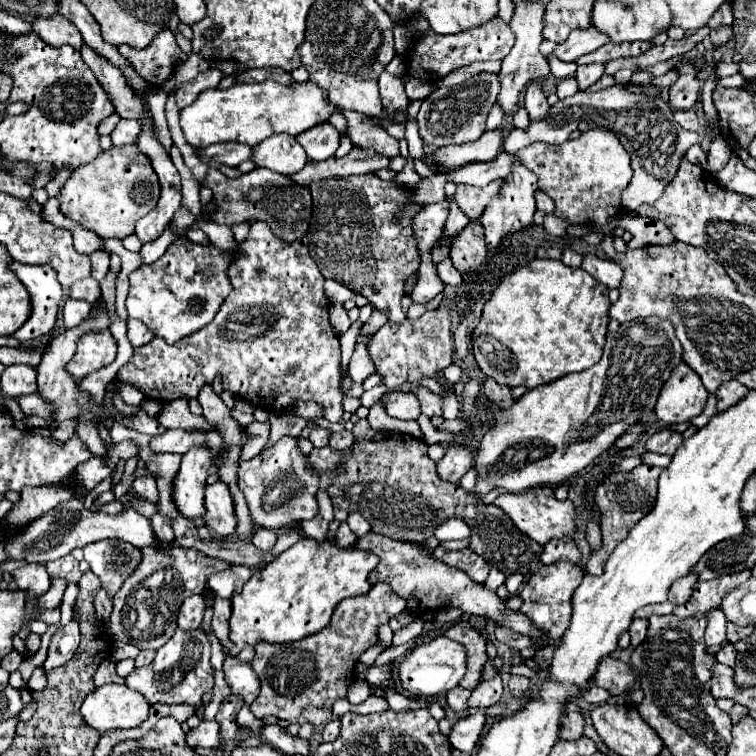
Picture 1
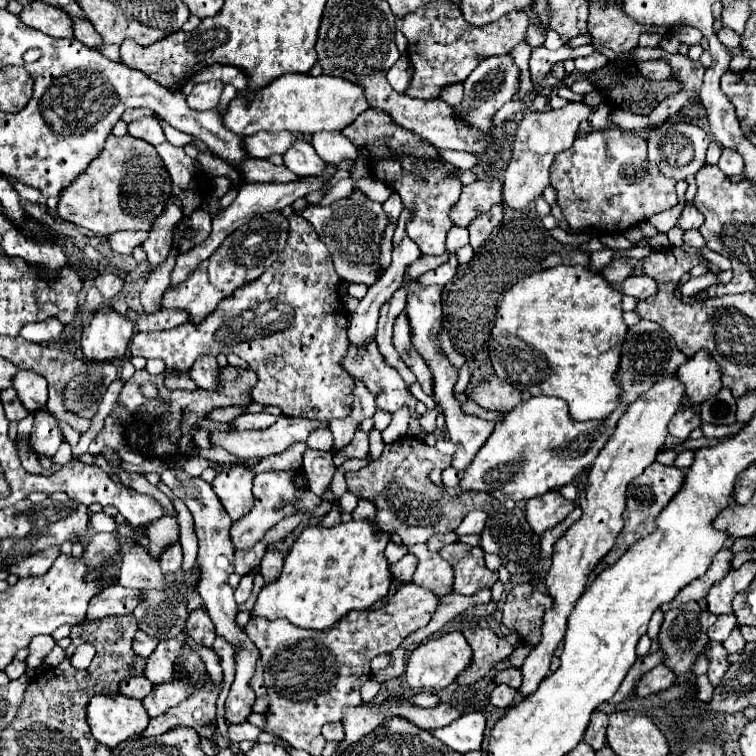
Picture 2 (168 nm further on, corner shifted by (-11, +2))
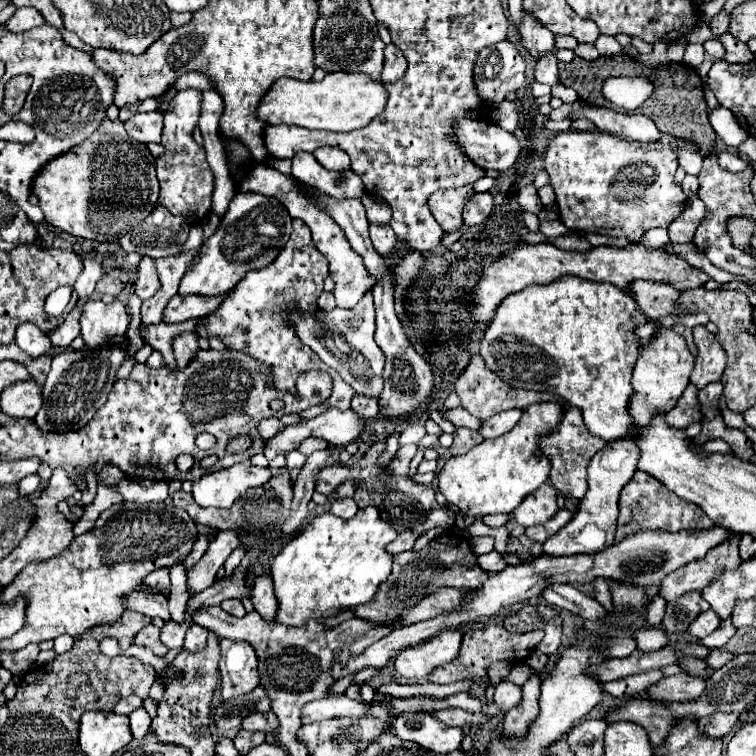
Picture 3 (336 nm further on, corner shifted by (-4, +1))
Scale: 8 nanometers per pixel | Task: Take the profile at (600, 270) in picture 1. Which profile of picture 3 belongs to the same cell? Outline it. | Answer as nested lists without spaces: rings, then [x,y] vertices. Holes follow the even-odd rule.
[[[634,280],[632,284],[628,284],[626,292],[648,318],[670,318],[670,322],[676,322],[676,316],[680,312],[674,308],[674,302],[680,296],[680,292],[676,292],[670,284]]]

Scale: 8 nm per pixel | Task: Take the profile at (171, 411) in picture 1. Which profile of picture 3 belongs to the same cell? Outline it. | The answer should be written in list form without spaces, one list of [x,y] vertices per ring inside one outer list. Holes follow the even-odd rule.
[[[266,418],[266,420],[260,420],[260,424],[258,424],[258,432],[264,440],[272,438],[282,428],[284,428],[284,424],[278,418]]]

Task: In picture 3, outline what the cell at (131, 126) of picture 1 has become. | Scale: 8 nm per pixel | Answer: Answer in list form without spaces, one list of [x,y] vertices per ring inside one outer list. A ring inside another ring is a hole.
[[[158,112],[136,114],[128,122],[124,122],[124,128],[136,142],[142,142],[142,144],[160,142],[160,138],[162,138],[162,116]]]

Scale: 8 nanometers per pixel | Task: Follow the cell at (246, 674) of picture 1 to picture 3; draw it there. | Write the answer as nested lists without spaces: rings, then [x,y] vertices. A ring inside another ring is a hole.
[[[254,712],[242,718],[244,730],[260,730],[264,734],[270,734],[276,728],[276,716],[274,712]]]

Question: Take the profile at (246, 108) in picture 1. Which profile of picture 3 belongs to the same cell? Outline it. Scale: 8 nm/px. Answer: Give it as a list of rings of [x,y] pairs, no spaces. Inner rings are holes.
[[[332,72],[326,74],[324,80],[300,82],[294,78],[278,78],[272,88],[264,94],[258,104],[258,120],[264,124],[294,124],[304,126],[308,130],[330,130],[330,132],[352,132],[364,128],[374,116],[384,110],[386,90],[382,82],[370,80],[364,74],[348,74],[348,72]]]

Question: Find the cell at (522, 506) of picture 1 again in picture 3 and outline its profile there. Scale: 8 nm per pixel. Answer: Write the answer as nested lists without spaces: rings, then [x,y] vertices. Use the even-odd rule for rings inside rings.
[[[550,482],[542,484],[536,492],[532,492],[532,496],[526,496],[524,502],[512,512],[514,520],[524,528],[546,524],[560,510],[556,504],[556,496],[558,492],[556,488],[552,488]]]

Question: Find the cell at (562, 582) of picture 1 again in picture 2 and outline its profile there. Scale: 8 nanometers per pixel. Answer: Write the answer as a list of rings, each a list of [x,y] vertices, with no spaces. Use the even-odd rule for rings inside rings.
[[[675,373],[663,375],[647,393],[641,393],[621,415],[617,427],[605,447],[599,451],[593,469],[589,471],[587,485],[579,495],[579,507],[583,509],[581,519],[571,525],[563,537],[553,545],[553,565],[545,577],[549,595],[555,599],[555,607],[547,611],[543,619],[543,639],[539,645],[531,649],[527,655],[521,671],[523,671],[523,685],[519,687],[521,697],[529,697],[537,691],[541,679],[549,673],[549,661],[565,635],[567,617],[571,615],[577,599],[585,591],[587,579],[595,565],[605,557],[605,553],[615,545],[617,535],[623,529],[623,511],[627,501],[627,485],[649,467],[657,453],[661,451],[667,439],[667,423],[681,407],[685,395],[683,383],[679,383]]]

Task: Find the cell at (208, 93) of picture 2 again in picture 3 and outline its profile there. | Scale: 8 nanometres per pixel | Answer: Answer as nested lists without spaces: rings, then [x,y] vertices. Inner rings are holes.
[[[182,90],[178,92],[168,112],[164,114],[164,134],[162,146],[164,156],[156,158],[156,170],[160,180],[160,198],[158,204],[168,208],[172,214],[182,214],[190,224],[200,224],[200,220],[210,210],[210,198],[214,190],[214,176],[206,162],[206,152],[192,140],[192,130],[198,124],[200,116],[200,90]]]

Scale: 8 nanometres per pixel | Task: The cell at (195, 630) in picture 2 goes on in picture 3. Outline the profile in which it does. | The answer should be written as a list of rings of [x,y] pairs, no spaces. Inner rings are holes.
[[[192,624],[192,628],[188,628],[186,632],[186,644],[184,648],[190,650],[190,652],[196,652],[200,648],[206,646],[206,636],[208,636],[208,630],[200,624]]]

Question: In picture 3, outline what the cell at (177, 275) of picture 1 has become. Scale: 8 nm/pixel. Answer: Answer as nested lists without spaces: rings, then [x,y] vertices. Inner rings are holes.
[[[236,194],[230,202],[228,212],[222,218],[220,230],[204,242],[204,254],[200,254],[194,260],[192,268],[186,270],[186,274],[180,282],[180,296],[192,296],[192,294],[220,296],[220,294],[232,290],[248,270],[260,270],[260,268],[266,268],[268,264],[272,264],[272,260],[276,260],[280,250],[288,242],[290,234],[292,234],[292,218],[288,216],[288,210],[282,208],[282,204],[278,200],[266,198],[262,194]]]

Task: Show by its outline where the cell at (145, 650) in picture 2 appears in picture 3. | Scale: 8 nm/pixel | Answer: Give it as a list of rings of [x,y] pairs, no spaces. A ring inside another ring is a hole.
[[[148,624],[148,626],[144,626],[144,628],[134,636],[134,644],[136,644],[136,646],[146,646],[146,648],[150,648],[154,654],[164,656],[168,650],[166,650],[166,646],[158,640],[158,636],[160,636],[160,630],[158,630],[156,626]]]

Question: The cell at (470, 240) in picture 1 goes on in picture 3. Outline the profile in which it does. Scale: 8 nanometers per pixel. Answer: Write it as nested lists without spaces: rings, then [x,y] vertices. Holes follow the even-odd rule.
[[[488,192],[476,194],[464,206],[464,224],[466,226],[478,226],[478,224],[482,224],[488,218],[488,214],[492,212],[492,208],[494,208],[494,202],[492,202],[492,196]]]

